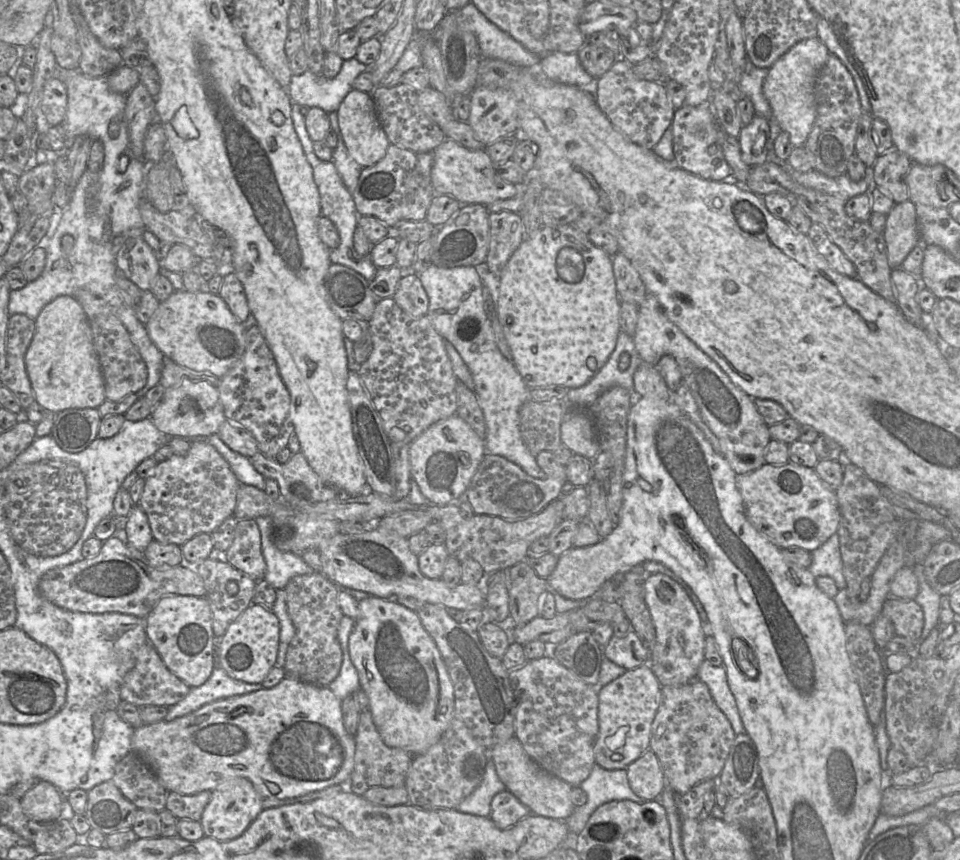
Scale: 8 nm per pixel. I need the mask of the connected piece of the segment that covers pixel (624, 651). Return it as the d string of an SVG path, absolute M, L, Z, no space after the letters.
M632 629L622 637L613 635L603 647L603 655L626 670L649 664L650 661L650 652Z

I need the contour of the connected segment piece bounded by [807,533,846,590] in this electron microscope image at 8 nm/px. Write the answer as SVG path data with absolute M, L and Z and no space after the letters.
M837 533L831 535L821 546L811 551L811 557L811 564L807 569L814 577L829 576L835 581L839 590L846 588Z

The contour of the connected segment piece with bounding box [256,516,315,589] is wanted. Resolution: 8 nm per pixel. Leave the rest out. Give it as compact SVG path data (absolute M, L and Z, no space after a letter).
M260 516L256 522L261 532L262 553L267 564L267 570L264 580L275 589L285 589L289 580L297 575L312 574L315 570L310 567L301 557L290 553L280 551L271 541L272 517Z

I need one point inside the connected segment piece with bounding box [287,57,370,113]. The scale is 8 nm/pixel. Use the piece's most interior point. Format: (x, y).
(308, 89)

